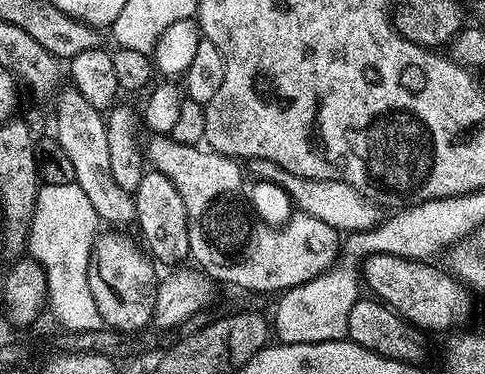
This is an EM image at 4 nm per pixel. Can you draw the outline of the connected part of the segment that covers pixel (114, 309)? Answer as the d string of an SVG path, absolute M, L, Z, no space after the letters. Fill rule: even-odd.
M102 233L94 240L94 248L90 254L88 285L92 285L92 297L96 300L96 309L100 309L100 317L107 328L117 333L138 330L141 332L149 324L152 309L156 309L156 289L160 279L159 276L154 276L155 264L140 247L138 249L128 238L122 236L125 234L110 234L114 235Z

